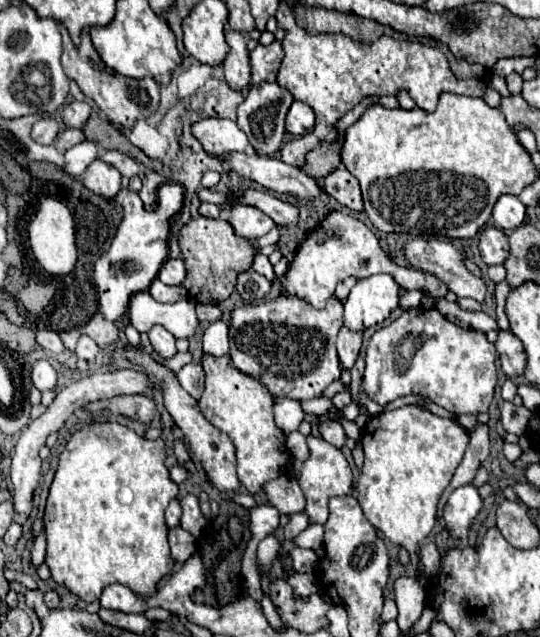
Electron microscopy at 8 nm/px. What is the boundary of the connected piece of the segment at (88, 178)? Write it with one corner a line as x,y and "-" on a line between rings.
94,160
82,176
82,184
104,198
114,198
120,192
120,180
120,172
102,160

